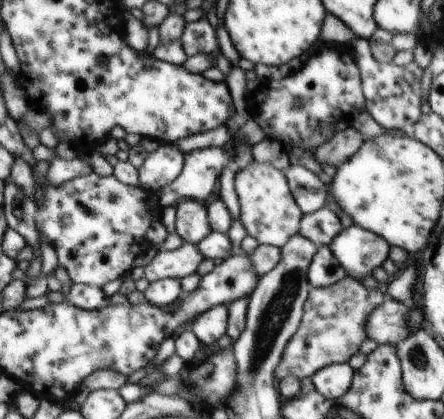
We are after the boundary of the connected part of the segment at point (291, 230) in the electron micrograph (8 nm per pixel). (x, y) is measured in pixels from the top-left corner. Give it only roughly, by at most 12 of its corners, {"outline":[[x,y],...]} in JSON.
{"outline":[[254,160],[235,168],[238,220],[283,247],[304,216],[285,174]]}

